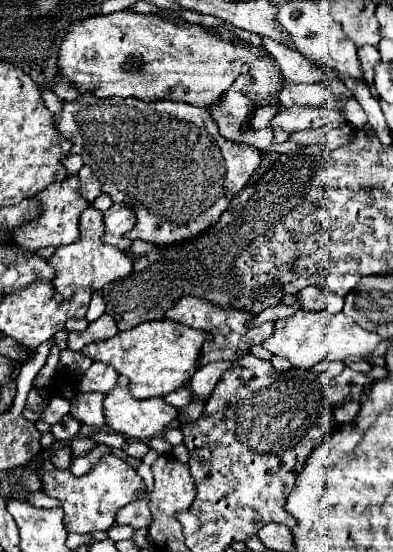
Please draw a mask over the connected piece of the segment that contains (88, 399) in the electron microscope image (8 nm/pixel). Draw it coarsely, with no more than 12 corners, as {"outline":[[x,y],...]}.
{"outline":[[78,392],[72,416],[102,428],[104,392]]}

